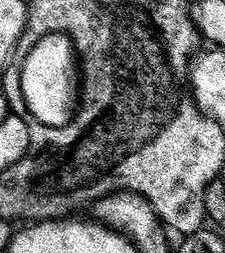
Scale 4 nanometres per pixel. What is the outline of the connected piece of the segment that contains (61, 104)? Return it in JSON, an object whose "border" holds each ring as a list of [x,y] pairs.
{"border":[[[59,31],[49,32],[47,37],[39,38],[36,45],[28,53],[24,61],[24,74],[20,77],[20,89],[24,92],[24,101],[28,109],[37,117],[41,126],[49,130],[61,129],[73,120],[74,110],[78,105],[78,54],[73,46],[72,39]]]}

